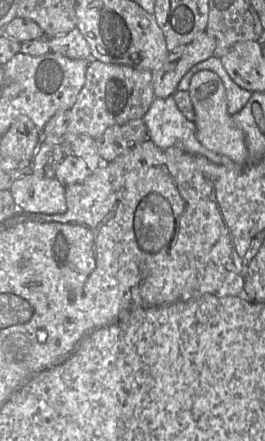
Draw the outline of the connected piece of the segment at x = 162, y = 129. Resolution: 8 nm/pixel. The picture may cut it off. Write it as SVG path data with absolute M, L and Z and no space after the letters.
M173 96L153 100L143 117L148 136L160 149L177 147L186 153L202 156L209 161L239 171L245 166L235 164L228 157L205 148L196 137L196 125L178 109Z

